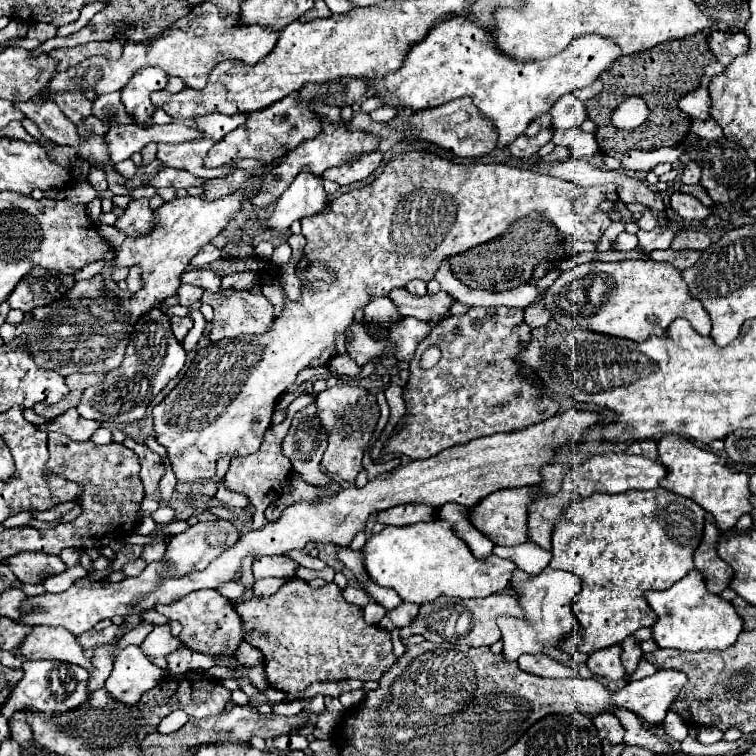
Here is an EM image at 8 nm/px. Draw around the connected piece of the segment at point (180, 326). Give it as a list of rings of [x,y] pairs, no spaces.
[[[173,316],[173,318],[171,318],[171,330],[173,330],[175,338],[179,338],[179,342],[183,342],[185,334],[187,334],[191,328],[193,328],[193,320],[191,320],[189,316],[185,316],[185,318]]]

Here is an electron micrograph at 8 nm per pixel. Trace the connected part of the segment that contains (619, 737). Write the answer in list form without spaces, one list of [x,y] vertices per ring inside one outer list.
[[[602,712],[593,718],[593,722],[595,722],[595,726],[597,726],[601,738],[611,740],[611,744],[619,744],[619,742],[623,742],[625,728],[623,728],[623,724],[619,722],[619,718],[614,714],[610,712]]]

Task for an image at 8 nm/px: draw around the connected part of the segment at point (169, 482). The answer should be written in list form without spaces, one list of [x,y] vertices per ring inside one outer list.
[[[163,458],[161,464],[163,464],[163,468],[165,468],[165,474],[163,474],[159,486],[161,486],[161,490],[163,490],[163,500],[169,502],[169,500],[171,500],[171,494],[173,494],[173,490],[175,490],[177,478],[175,478],[175,474],[171,472],[171,462],[169,462],[169,458]]]

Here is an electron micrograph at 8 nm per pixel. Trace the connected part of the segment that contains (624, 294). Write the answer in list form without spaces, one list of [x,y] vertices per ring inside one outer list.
[[[651,258],[587,262],[567,270],[545,294],[545,304],[553,318],[567,328],[577,324],[595,332],[629,338],[635,342],[643,342],[649,334],[661,336],[661,332],[651,332],[651,318],[665,320],[665,324],[655,324],[659,330],[665,330],[667,324],[671,324],[675,318],[687,318],[701,336],[711,332],[711,318],[703,304],[689,294],[681,272],[671,262],[653,262]]]

